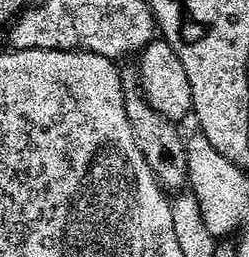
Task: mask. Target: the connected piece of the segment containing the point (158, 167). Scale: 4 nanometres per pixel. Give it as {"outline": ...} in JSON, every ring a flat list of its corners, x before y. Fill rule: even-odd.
{"outline":[[133,66,122,67,122,96,124,97,124,113,128,117,128,125,132,125,132,137,136,137,136,149,144,153,144,161,148,161,148,169,152,171,158,186,167,193,178,193,187,186,186,140,183,133,177,131,175,120,156,113,142,92,142,85,137,70]]}

